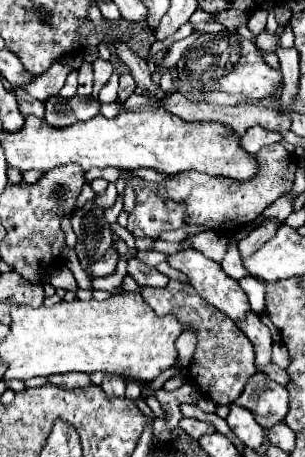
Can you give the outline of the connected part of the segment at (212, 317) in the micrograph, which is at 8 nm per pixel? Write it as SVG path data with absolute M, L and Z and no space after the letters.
M171 279L167 287L143 287L141 289L143 301L151 305L157 315L173 315L181 321L183 329L193 329L197 335L197 349L189 365L189 379L201 389L205 397L209 397L217 405L231 405L245 387L245 381L257 371L255 369L255 355L251 341L237 329L237 325L223 315L219 309L213 309L195 289L191 283L183 283Z

